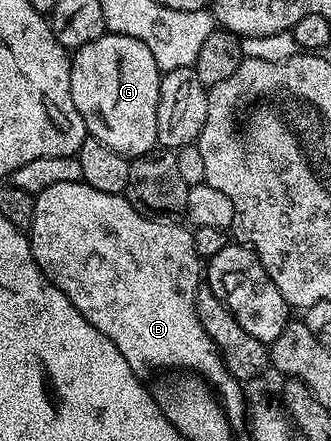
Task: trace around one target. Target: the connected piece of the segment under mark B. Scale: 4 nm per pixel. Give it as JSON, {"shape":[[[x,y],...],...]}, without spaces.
{"shape":[[[82,179],[74,183],[54,183],[54,187],[46,187],[46,191],[35,194],[35,198],[34,219],[26,231],[26,236],[32,244],[34,259],[40,264],[42,272],[52,280],[54,287],[58,287],[58,291],[62,291],[62,295],[66,295],[66,299],[70,299],[70,303],[74,303],[74,307],[78,307],[80,314],[94,327],[98,327],[98,331],[102,331],[102,335],[106,335],[106,339],[110,339],[110,343],[114,343],[114,347],[118,347],[118,351],[122,351],[122,359],[126,359],[126,363],[130,363],[130,367],[136,374],[156,373],[159,369],[191,371],[208,385],[224,389],[224,397],[228,397],[228,409],[232,409],[232,417],[236,417],[236,421],[240,421],[240,398],[246,395],[245,386],[226,371],[224,360],[221,359],[210,335],[206,335],[206,327],[202,327],[196,314],[196,292],[202,284],[202,259],[194,251],[192,229],[183,224],[181,224],[182,226],[172,225],[176,223],[168,219],[157,219],[155,216],[145,215],[131,205],[127,196],[98,191]]]}

